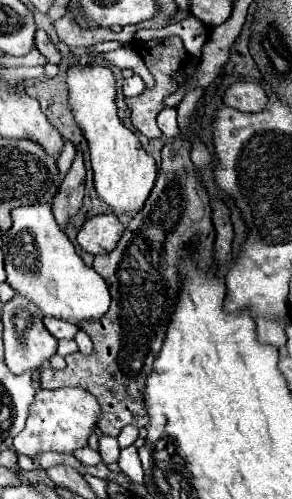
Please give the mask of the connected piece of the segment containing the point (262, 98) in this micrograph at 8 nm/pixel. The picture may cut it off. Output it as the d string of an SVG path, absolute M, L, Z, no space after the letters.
M238 82L226 90L224 102L226 102L226 106L236 108L240 112L256 114L268 106L268 94L264 92L264 88L260 84Z

